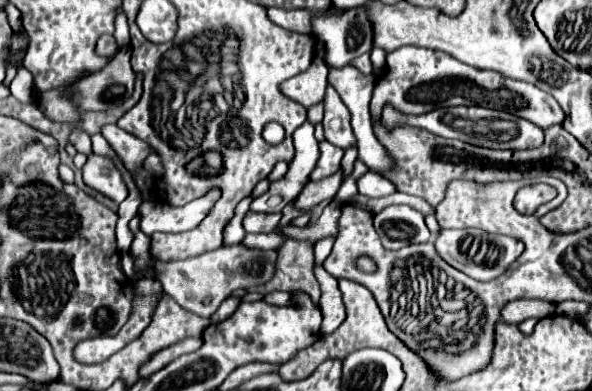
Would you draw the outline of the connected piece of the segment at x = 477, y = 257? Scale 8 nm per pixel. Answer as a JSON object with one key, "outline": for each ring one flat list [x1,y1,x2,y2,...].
{"outline":[[442,229,436,239,436,251,454,269,460,269,478,281,492,281,504,275,508,267,520,257,524,243,514,237,486,233,482,229]]}

